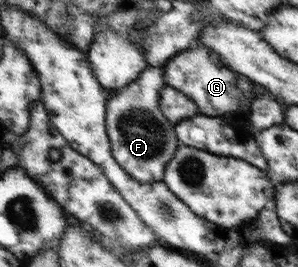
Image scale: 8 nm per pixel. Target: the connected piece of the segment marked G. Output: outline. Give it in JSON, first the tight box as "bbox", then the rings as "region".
{"bbox":[163,45,261,117],"region":[[[197,45],[171,57],[163,66],[166,85],[187,94],[199,106],[200,113],[216,117],[243,108],[243,101],[261,91],[258,86],[242,73],[226,66],[222,58],[206,45]]]}

